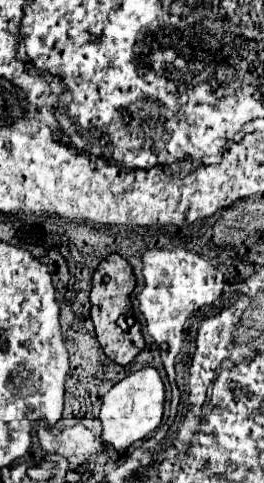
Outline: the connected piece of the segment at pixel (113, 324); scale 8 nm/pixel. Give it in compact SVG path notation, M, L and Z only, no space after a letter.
M119 254L107 256L97 266L97 270L93 274L93 288L91 288L91 320L95 324L97 340L103 348L103 352L107 354L107 358L111 358L113 362L117 362L121 366L127 366L145 346L141 330L127 330L125 332L117 326L119 316L131 316L131 292L133 290L135 290L133 268Z

